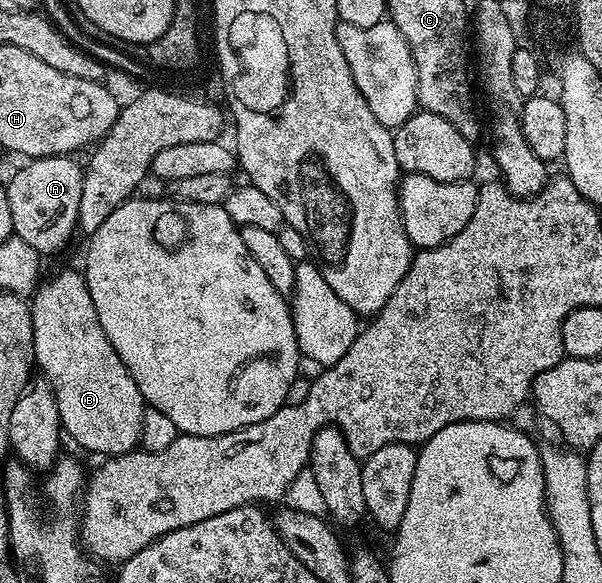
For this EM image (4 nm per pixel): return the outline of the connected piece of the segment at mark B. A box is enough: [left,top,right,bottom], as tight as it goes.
[30,270,145,456]

